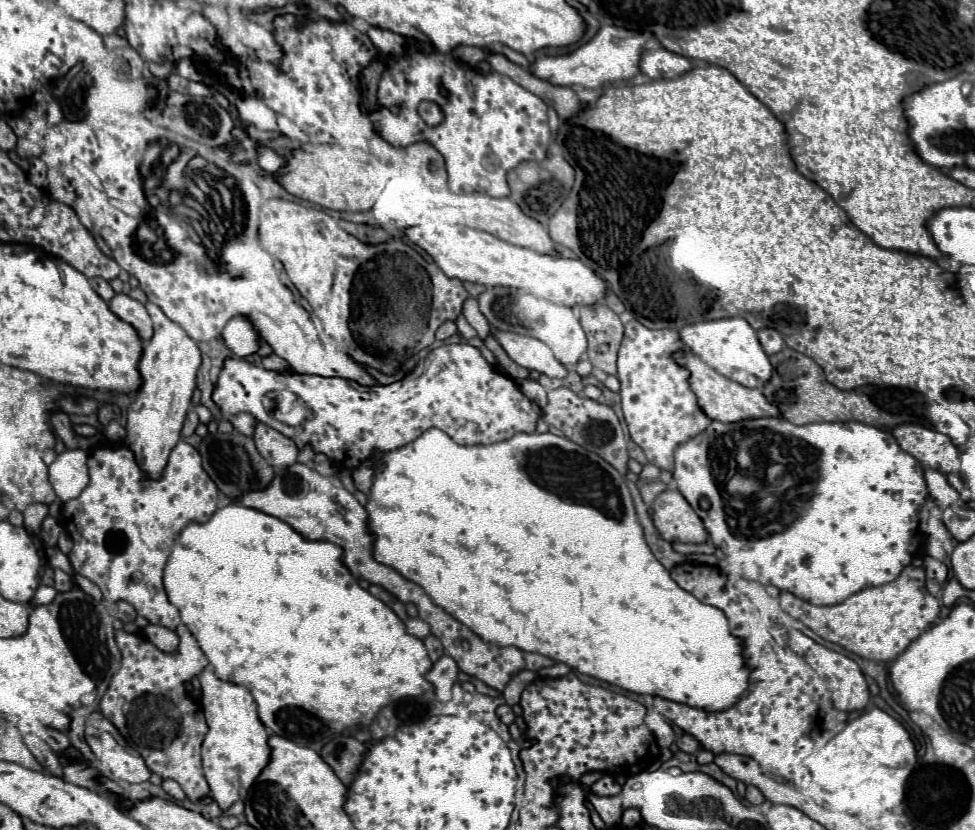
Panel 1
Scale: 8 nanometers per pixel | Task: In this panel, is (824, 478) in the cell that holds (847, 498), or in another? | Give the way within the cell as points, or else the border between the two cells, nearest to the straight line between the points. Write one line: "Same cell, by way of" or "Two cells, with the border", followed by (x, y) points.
Same cell, by way of (840, 481)

